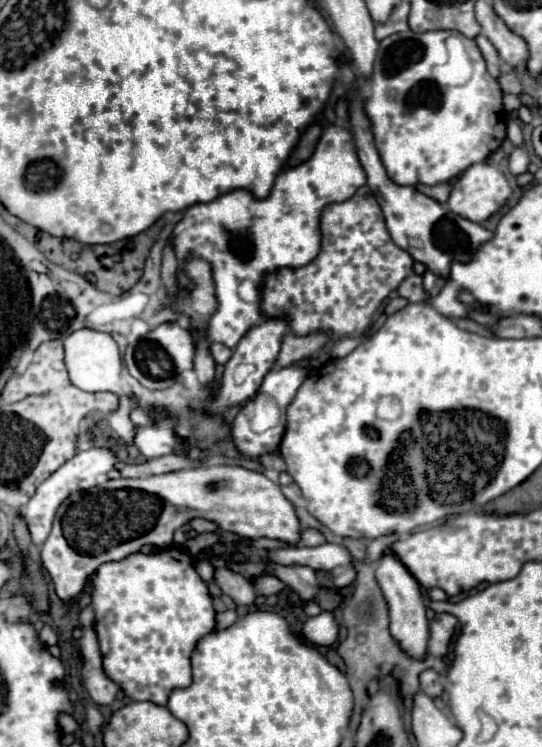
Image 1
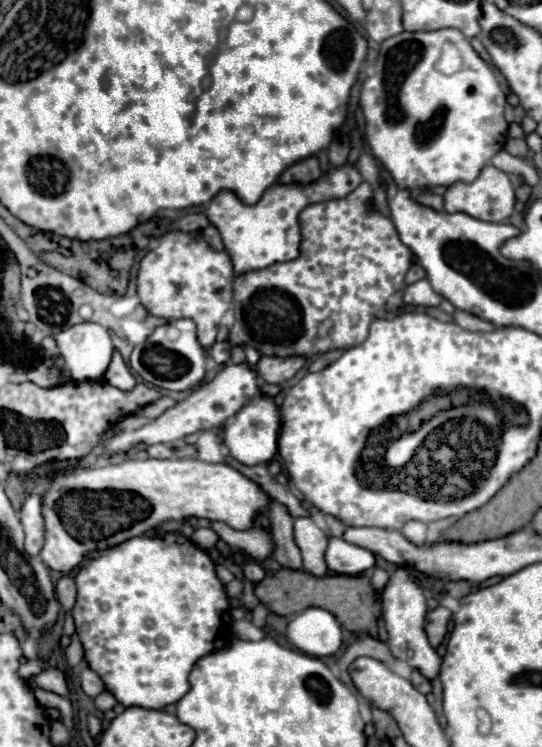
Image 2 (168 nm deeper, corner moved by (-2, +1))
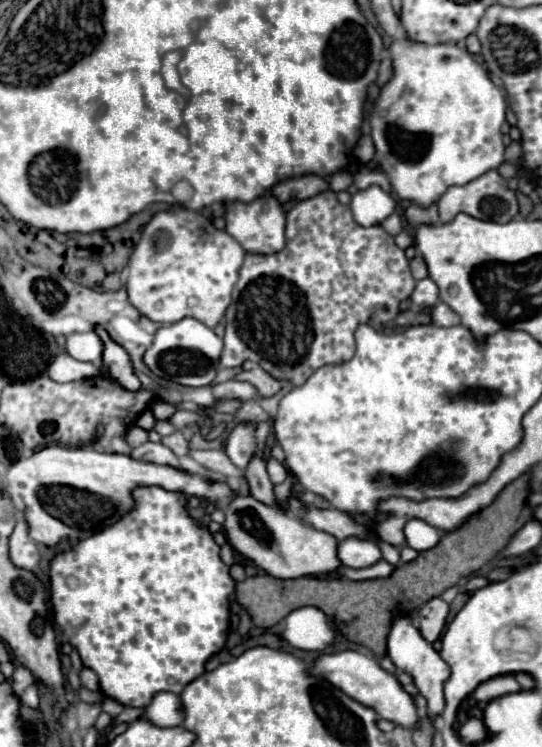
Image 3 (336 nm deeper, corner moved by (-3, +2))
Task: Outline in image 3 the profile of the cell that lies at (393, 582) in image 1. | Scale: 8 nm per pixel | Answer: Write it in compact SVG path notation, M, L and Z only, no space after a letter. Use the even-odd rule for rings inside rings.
M401 615L395 617L389 639L387 639L387 655L391 657L391 661L395 663L397 669L403 669L405 673L409 673L413 677L415 687L419 689L419 693L427 699L427 715L429 717L437 717L443 713L445 709L445 697L443 697L443 685L451 675L449 665L439 657L439 653L421 637L421 633L417 631L417 627L413 627L411 617Z

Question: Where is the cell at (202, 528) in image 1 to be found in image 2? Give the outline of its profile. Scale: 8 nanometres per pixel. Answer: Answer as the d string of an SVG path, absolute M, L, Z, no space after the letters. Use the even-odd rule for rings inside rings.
M212 522L210 526L226 544L236 546L240 550L246 550L250 556L264 560L272 556L272 536L262 528L262 526L254 526L252 530L234 530L224 522Z

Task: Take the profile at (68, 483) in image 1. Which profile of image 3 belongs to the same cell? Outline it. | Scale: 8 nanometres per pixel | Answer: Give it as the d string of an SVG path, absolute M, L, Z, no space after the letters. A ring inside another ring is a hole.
M25 519L17 521L15 531L9 537L9 557L15 567L25 571L35 571L39 565L39 547L33 539L29 539Z

